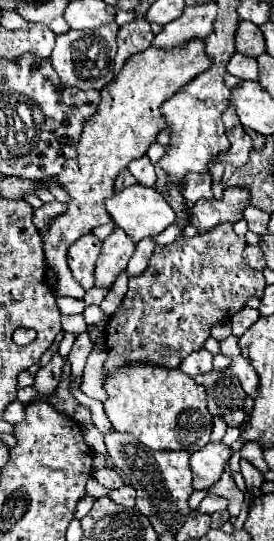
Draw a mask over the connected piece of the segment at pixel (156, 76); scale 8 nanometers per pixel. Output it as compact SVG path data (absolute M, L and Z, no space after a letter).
M188 40L182 46L174 46L174 48L150 46L144 52L136 52L134 56L130 56L128 62L124 64L122 72L116 76L116 80L112 80L112 84L108 84L108 88L102 90L102 100L98 104L96 114L92 114L84 124L80 144L78 144L78 156L74 160L68 160L64 172L58 174L58 178L56 178L72 198L68 202L68 212L50 222L50 230L48 230L46 238L44 238L46 260L58 272L58 288L56 288L56 292L60 296L70 296L70 298L78 298L78 300L84 296L82 286L72 278L70 268L66 264L68 246L74 240L78 240L80 236L84 236L84 228L96 228L96 226L108 224L112 220L108 216L106 208L104 208L104 200L108 200L108 196L112 196L116 176L122 170L126 170L126 166L132 160L142 158L146 154L148 146L154 142L156 134L164 130L164 116L160 116L160 104L164 104L164 100L168 100L168 98L172 98L184 84L188 84L188 80L194 80L196 74L206 72L210 62L212 60L208 60L208 54L204 52L204 40Z

